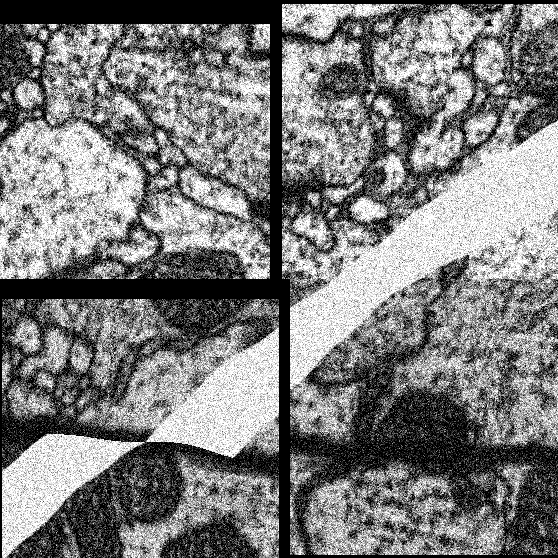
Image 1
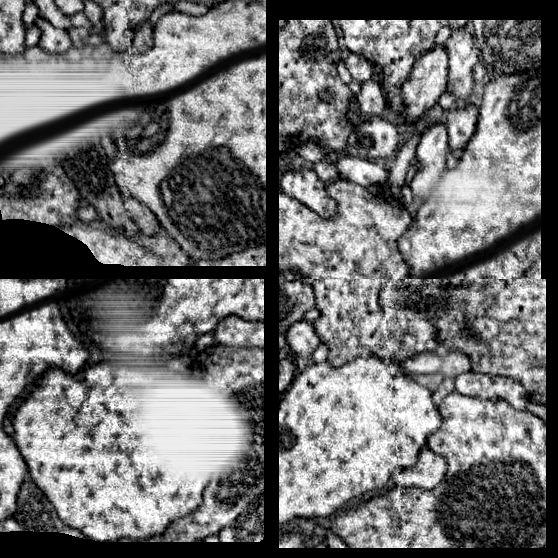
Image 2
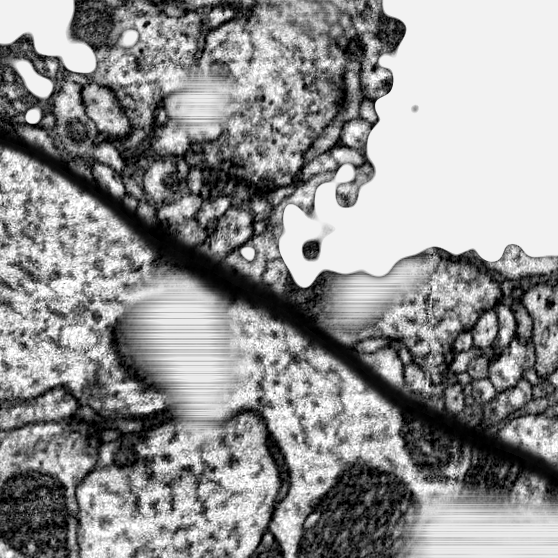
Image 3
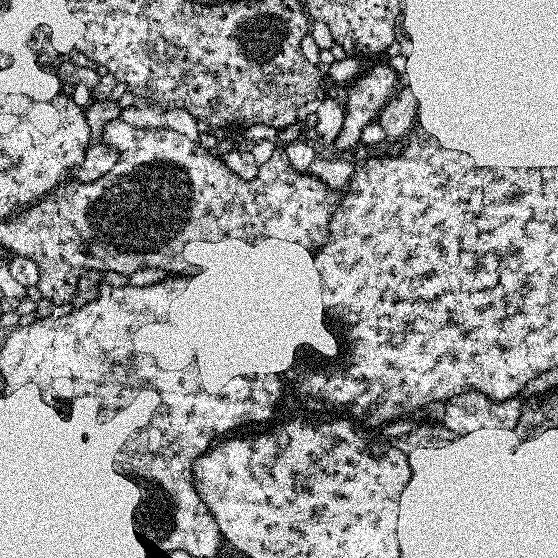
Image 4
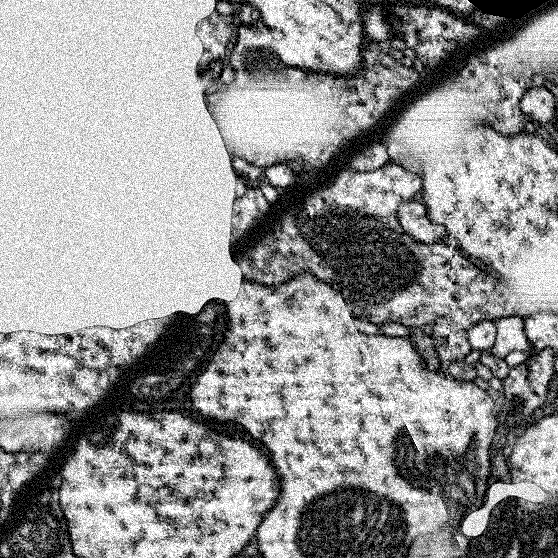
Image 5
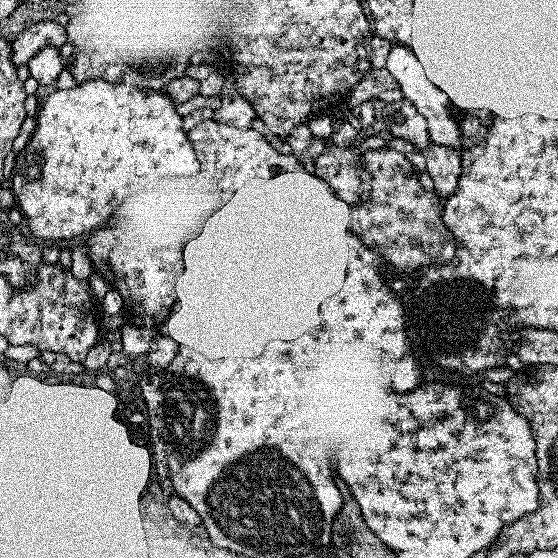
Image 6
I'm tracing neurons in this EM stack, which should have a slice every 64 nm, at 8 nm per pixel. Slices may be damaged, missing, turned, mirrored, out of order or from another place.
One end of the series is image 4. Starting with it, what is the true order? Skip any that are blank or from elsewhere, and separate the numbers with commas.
4, 5, 1, 2, 3, 6

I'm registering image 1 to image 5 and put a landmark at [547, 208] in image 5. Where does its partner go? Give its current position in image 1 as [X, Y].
[10, 190]

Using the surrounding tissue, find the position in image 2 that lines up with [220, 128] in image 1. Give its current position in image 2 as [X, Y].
[489, 332]

